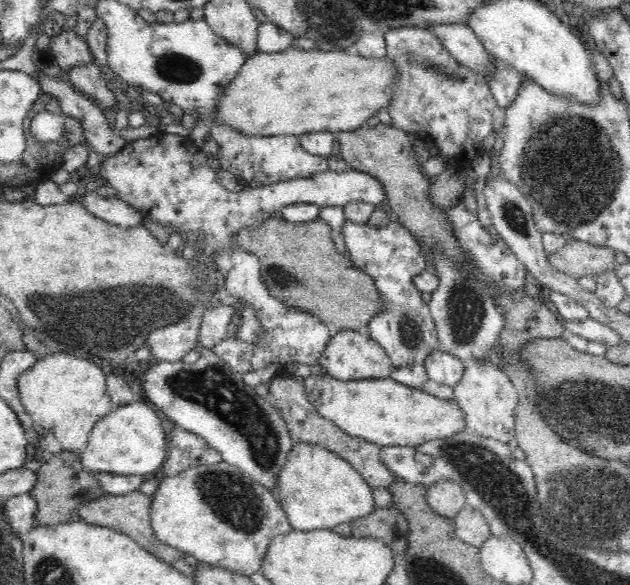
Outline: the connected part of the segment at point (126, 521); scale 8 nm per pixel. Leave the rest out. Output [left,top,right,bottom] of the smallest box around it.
[77,491,184,563]

